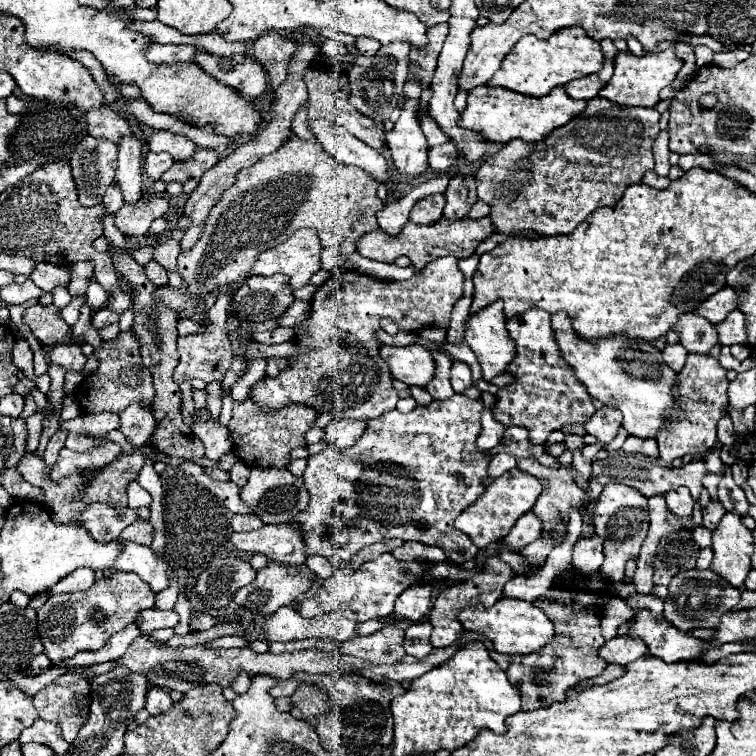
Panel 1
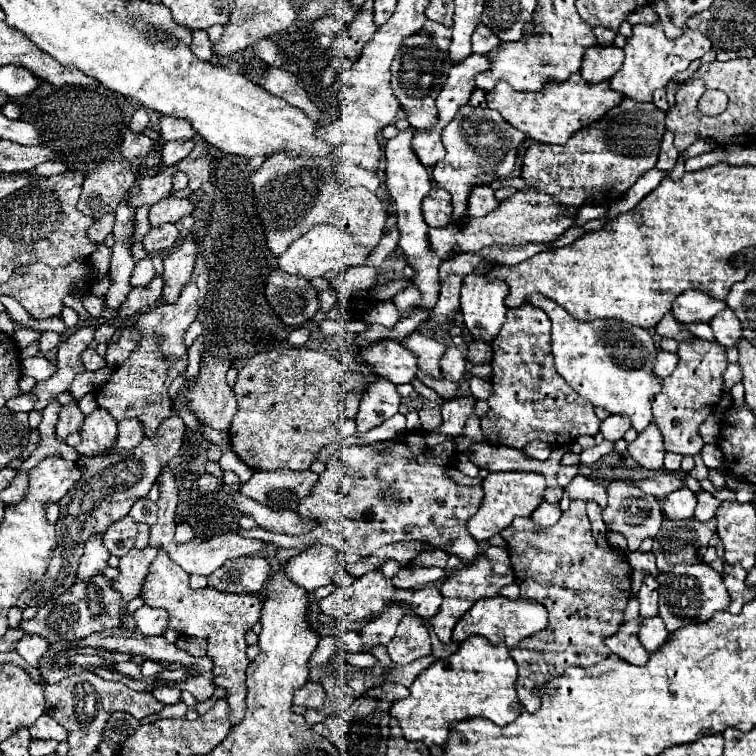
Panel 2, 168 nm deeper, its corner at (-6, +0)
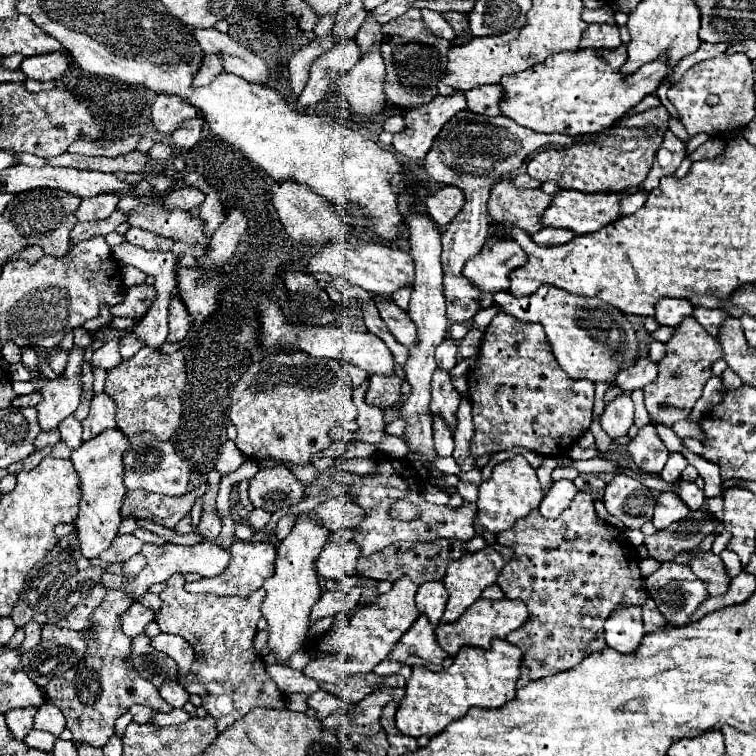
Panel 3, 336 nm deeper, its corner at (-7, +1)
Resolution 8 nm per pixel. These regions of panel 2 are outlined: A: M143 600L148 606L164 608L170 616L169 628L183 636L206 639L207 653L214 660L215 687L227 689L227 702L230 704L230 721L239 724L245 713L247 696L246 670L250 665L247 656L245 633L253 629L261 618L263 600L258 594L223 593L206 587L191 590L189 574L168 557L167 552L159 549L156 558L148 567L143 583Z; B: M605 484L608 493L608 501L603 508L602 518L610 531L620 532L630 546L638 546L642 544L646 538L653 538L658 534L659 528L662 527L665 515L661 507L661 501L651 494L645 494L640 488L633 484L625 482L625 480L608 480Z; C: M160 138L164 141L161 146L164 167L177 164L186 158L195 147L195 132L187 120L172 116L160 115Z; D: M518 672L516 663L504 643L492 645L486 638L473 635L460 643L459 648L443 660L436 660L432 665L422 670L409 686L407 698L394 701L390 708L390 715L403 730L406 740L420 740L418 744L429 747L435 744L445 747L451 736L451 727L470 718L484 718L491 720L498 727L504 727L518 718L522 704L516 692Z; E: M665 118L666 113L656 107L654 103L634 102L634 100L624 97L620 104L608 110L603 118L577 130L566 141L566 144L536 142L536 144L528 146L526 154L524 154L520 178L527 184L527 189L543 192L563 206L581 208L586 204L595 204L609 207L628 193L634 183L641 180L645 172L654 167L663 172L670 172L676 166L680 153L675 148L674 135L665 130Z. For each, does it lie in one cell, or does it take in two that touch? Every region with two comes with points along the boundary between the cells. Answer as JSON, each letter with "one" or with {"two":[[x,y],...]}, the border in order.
{"A":"one","B":"one","C":{"two":[[191,139],[173,139],[164,143]]},"D":"one","E":{"two":[[665,130],[659,145],[655,166]]}}

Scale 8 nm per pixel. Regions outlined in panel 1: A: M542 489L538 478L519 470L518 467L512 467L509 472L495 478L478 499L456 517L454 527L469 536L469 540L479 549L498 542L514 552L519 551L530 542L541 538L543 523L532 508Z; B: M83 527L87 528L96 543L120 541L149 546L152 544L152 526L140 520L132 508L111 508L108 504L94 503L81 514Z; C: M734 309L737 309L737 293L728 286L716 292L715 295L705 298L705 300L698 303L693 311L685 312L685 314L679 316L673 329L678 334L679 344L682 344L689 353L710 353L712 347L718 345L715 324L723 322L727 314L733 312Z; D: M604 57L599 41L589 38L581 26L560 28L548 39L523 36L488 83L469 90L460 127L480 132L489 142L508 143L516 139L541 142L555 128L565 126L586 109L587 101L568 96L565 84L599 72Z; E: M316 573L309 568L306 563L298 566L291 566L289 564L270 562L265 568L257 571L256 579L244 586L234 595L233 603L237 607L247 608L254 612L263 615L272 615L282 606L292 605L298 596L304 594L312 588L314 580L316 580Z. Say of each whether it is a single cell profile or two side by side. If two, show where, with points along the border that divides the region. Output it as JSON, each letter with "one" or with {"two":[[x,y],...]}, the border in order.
{"A":{"two":[[531,510],[526,511],[513,524],[501,542]]},"B":{"two":[[139,519],[136,519],[119,534],[119,540]]},"C":{"two":[[693,311],[704,318],[714,325]]},"D":{"two":[[484,85],[504,87],[526,96],[542,96],[556,86],[564,85]]},"E":"one"}

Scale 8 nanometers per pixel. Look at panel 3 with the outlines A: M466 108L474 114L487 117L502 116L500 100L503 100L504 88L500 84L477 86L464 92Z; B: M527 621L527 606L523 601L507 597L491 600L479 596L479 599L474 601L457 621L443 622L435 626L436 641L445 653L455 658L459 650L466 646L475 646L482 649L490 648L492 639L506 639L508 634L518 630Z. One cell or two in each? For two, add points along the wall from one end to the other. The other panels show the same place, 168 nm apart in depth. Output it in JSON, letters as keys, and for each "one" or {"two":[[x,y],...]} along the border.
{"A":"one","B":"one"}

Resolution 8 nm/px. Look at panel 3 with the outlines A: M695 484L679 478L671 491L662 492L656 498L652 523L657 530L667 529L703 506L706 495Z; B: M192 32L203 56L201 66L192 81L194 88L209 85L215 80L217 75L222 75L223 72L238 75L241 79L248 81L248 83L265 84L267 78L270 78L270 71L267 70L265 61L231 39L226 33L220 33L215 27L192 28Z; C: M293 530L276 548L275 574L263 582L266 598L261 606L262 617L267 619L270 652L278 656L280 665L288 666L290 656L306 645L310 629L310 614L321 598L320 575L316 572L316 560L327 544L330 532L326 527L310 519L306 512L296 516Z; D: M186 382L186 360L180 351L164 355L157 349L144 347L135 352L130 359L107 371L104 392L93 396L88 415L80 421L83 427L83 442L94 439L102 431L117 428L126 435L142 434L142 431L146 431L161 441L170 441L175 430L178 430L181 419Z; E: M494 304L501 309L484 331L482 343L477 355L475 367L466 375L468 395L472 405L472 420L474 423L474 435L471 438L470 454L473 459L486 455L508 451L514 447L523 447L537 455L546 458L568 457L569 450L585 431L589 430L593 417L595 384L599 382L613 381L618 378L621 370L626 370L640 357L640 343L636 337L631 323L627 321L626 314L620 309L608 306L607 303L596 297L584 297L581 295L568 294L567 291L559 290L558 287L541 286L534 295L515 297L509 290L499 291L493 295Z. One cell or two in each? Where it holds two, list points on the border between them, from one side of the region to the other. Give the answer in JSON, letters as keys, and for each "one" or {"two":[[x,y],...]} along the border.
{"A":{"two":[[671,491],[682,500],[691,512]]},"B":{"two":[[203,56],[216,53],[221,60],[224,71]]},"C":"one","D":{"two":[[103,392],[115,405],[115,421],[118,427]]},"E":{"two":[[501,311],[523,322],[537,322],[559,366],[573,378],[588,378],[594,384]]}}

